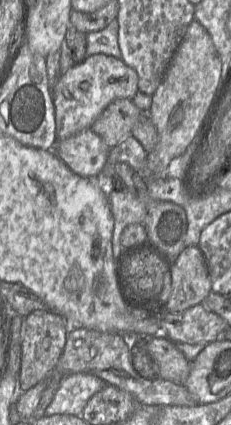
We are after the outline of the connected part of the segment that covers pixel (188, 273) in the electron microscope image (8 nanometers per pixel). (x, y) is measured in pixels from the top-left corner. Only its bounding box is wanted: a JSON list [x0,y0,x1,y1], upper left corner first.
[159,245,211,313]

